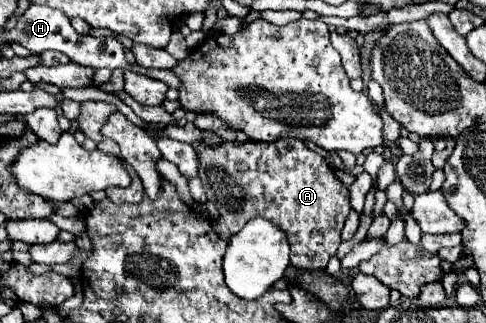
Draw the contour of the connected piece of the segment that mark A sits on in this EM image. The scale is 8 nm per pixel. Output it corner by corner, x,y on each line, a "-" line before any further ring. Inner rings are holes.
281,137
279,141
223,141
219,149
199,145
199,179
205,187
207,199
217,207
221,219
235,235
249,219
263,217
287,233
291,247
291,265
297,269
325,269
329,259
337,253
341,243
341,229
351,209
347,201
347,187
333,177
327,161
311,151
305,141
297,137

